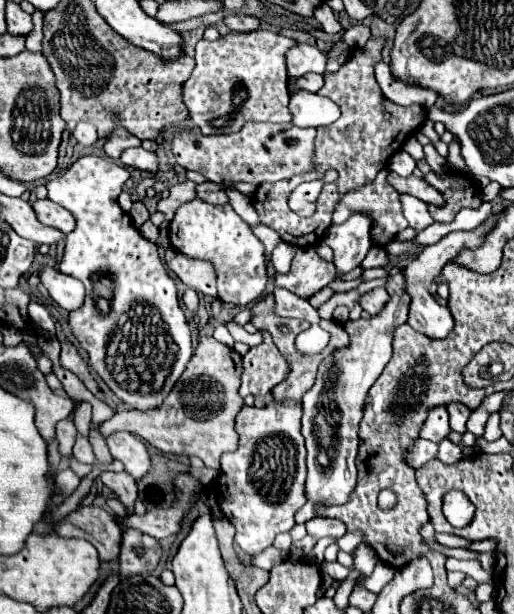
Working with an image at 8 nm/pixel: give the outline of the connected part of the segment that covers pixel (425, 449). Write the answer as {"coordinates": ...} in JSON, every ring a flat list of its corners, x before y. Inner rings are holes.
{"coordinates":[[418,438,418,440,414,440,414,446,406,452,406,460,408,460,408,466,420,468,428,460,434,460,436,454,438,454,438,444]]}

